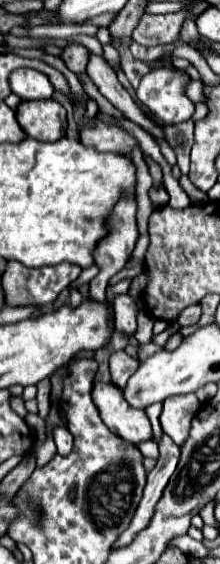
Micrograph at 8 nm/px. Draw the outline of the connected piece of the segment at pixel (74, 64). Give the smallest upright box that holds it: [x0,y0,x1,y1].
[63,44,89,74]

